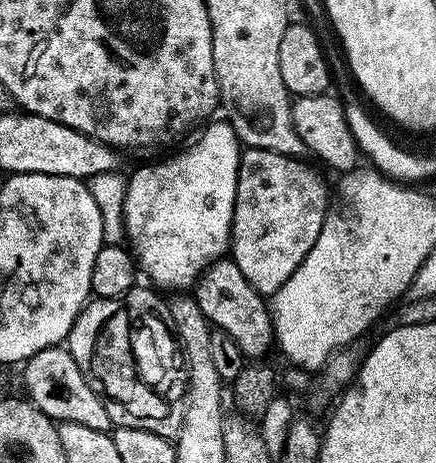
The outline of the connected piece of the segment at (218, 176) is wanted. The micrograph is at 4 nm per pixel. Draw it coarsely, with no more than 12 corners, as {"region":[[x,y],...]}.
{"region":[[229,122],[126,181],[149,283],[227,255],[244,148]]}

